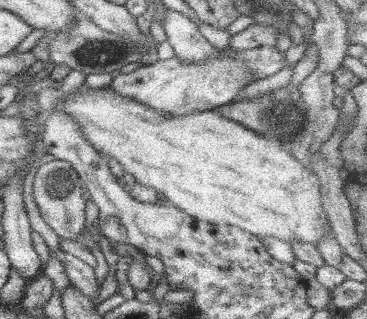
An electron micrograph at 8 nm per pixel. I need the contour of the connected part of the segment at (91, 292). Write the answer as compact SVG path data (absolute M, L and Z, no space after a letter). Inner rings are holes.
M59 250L59 253L50 253L51 258L57 258L63 262L63 268L66 269L65 274L71 281L71 285L79 291L79 293L87 296L89 299L99 297L99 283L96 279L94 269L86 265L81 259Z

